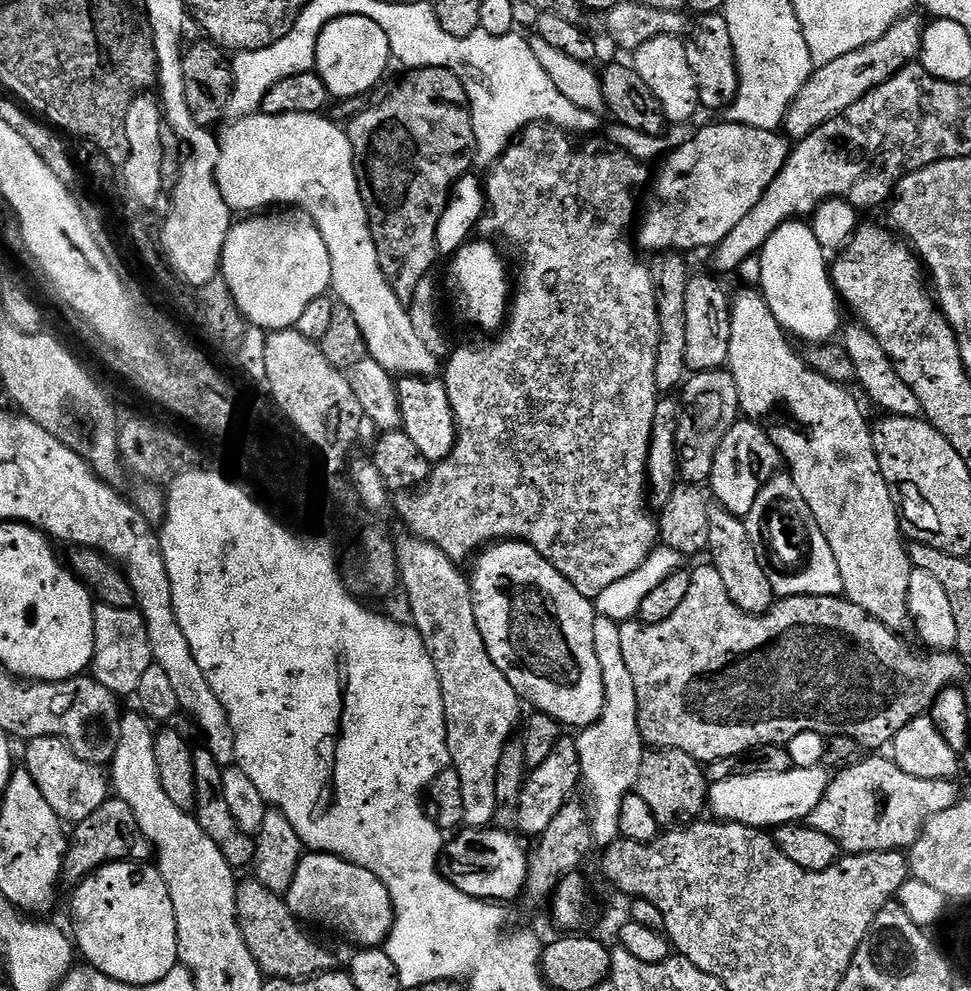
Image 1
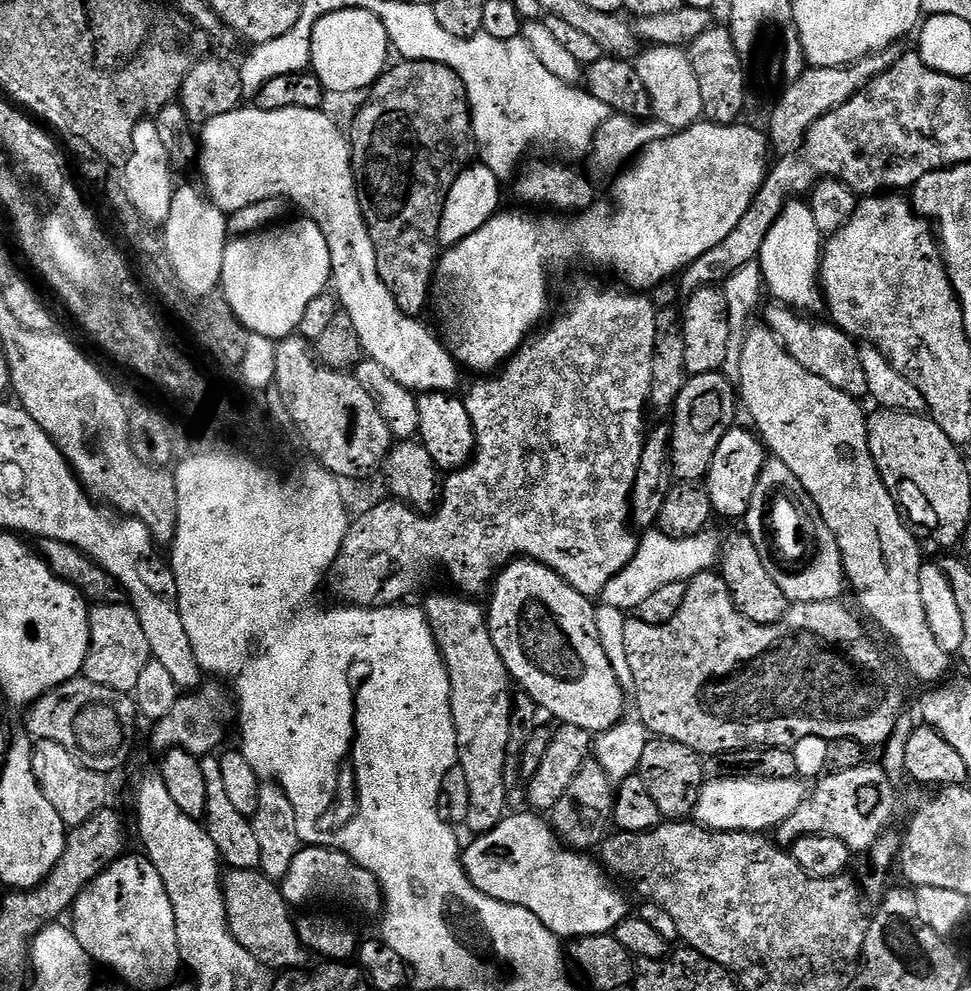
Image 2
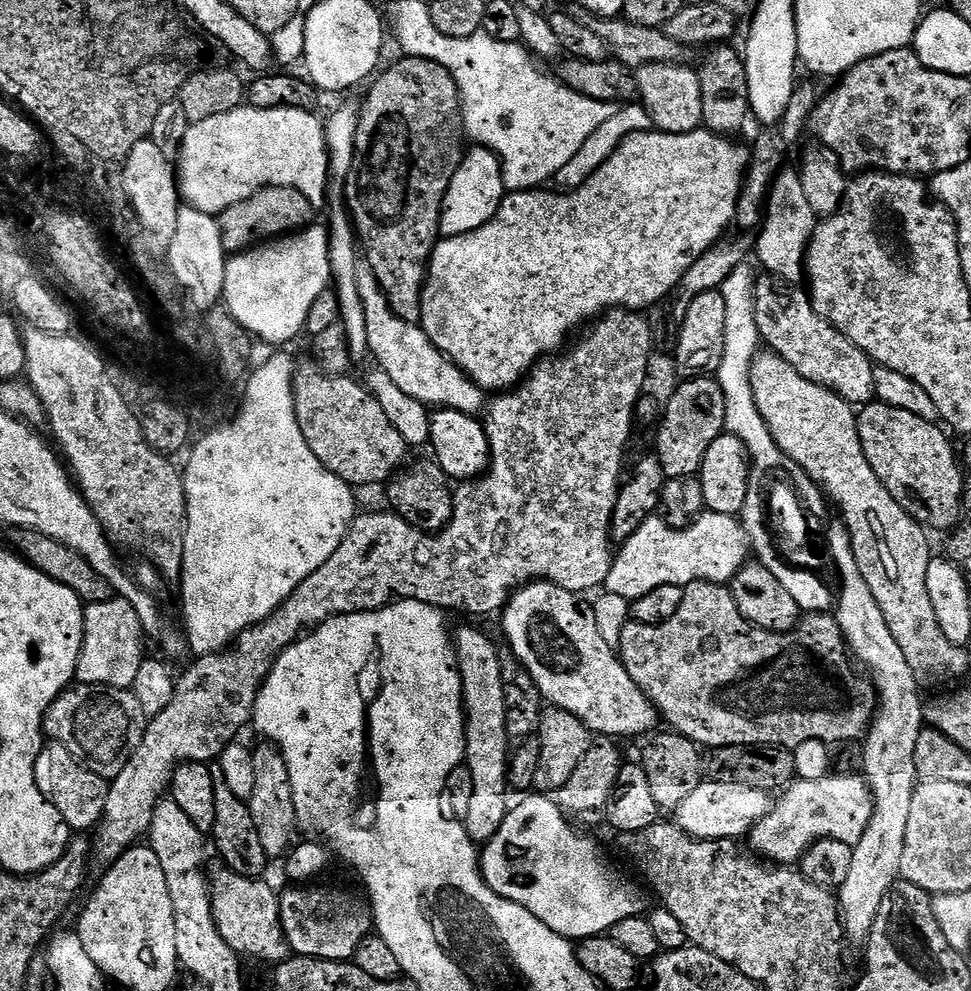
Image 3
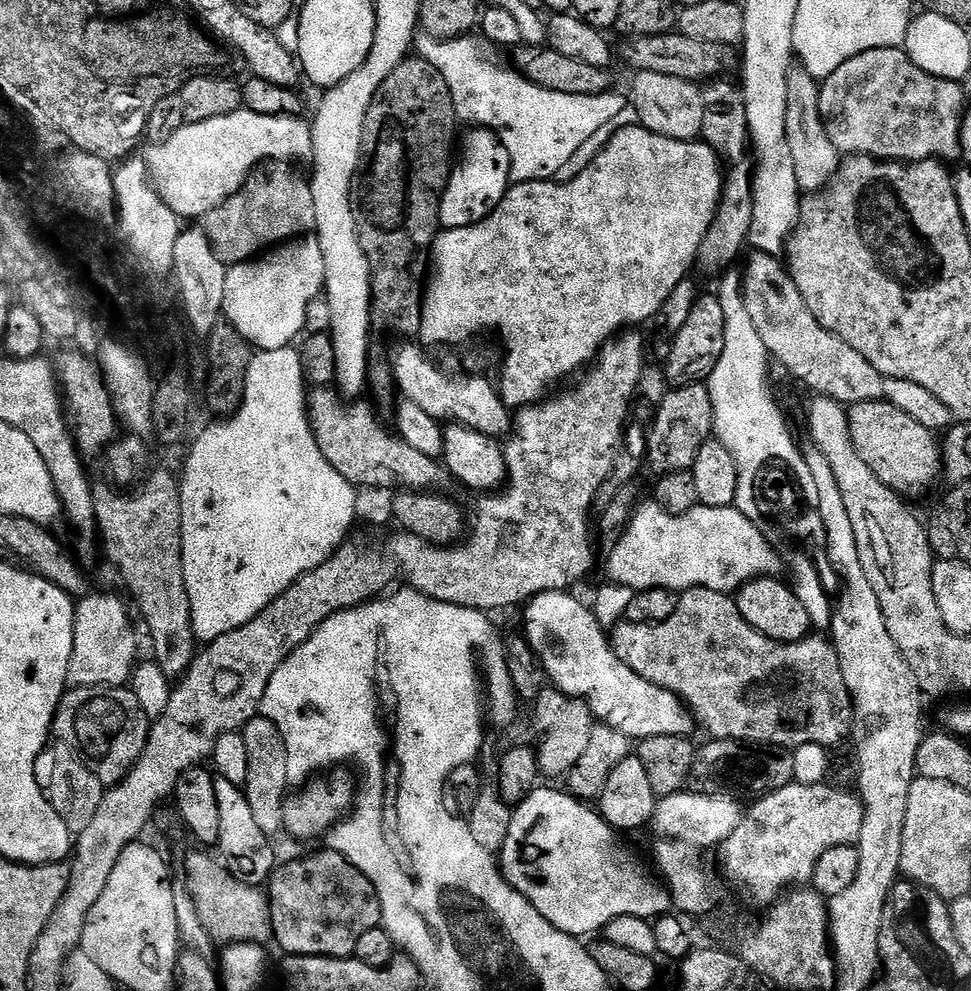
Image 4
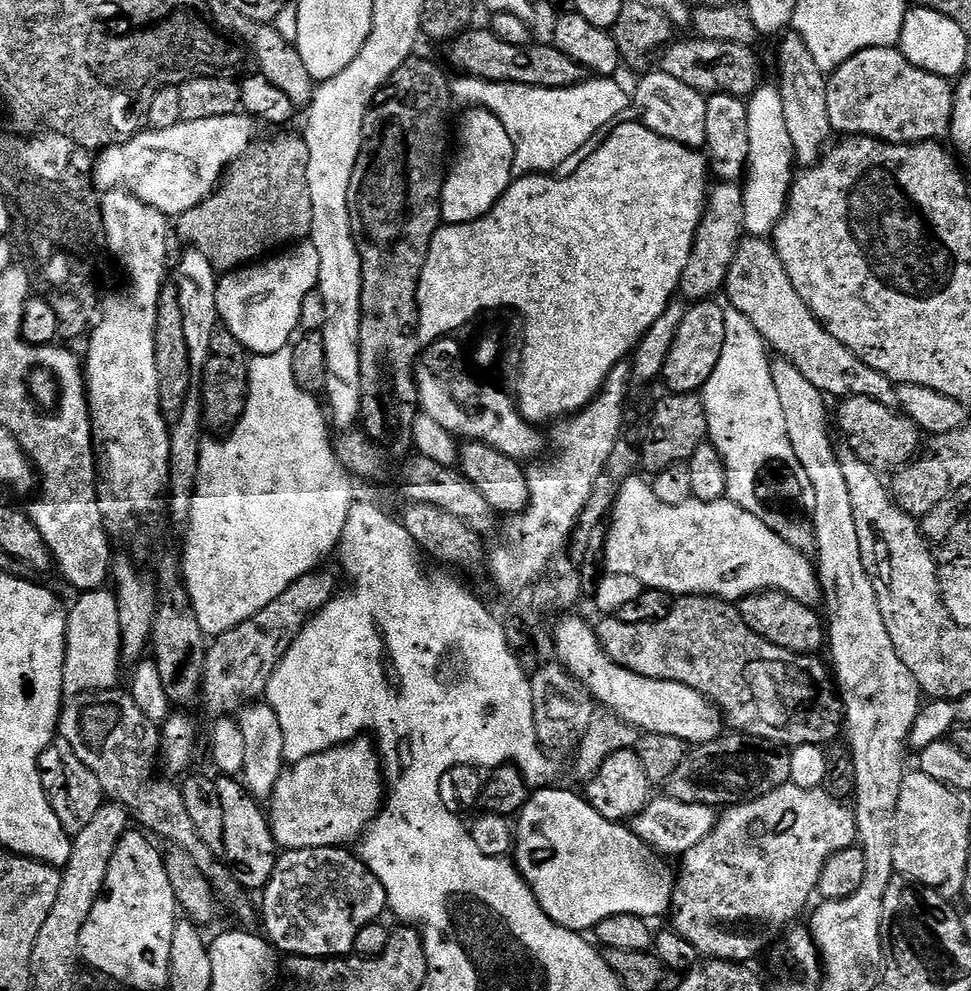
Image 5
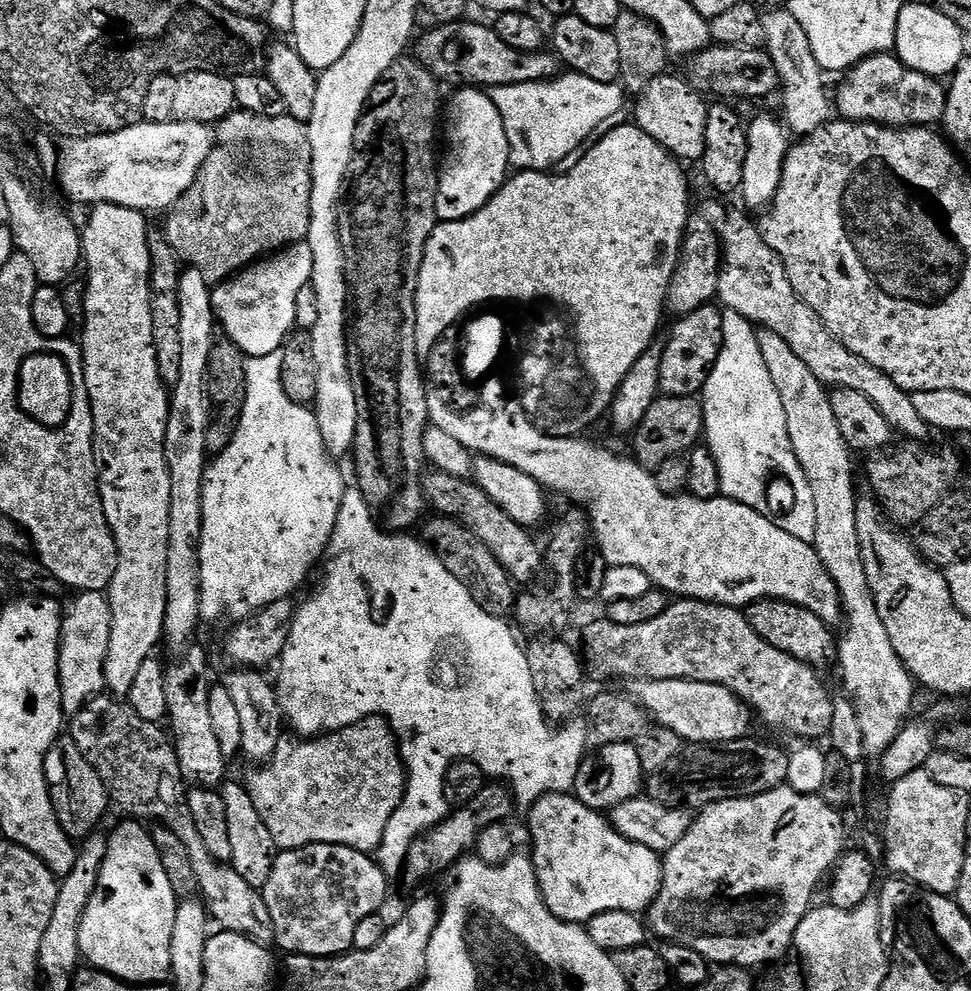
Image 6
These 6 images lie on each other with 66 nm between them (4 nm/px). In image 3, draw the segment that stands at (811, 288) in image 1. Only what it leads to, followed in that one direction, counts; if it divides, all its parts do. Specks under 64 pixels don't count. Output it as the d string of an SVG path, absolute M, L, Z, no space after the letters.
M785 167L775 173L775 179L768 189L766 207L762 212L762 223L759 225L760 237L754 240L754 256L760 259L765 273L771 274L781 281L789 280L789 285L805 279L806 269L804 257L808 255L808 243L818 223L814 210L810 210L810 202L806 198L806 190L802 190L800 173L794 167Z

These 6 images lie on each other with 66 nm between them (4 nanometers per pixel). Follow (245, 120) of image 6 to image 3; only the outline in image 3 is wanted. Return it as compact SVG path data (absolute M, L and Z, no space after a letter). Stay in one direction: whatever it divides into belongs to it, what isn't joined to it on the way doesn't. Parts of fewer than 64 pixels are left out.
M264 188L255 192L246 202L230 206L218 219L224 251L228 254L243 252L261 242L299 232L313 223L314 209L309 200L293 188Z

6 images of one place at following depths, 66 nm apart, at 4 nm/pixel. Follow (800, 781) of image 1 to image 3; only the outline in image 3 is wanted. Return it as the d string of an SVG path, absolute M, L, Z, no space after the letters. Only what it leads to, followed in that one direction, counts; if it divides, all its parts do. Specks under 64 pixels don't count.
M705 779L674 810L674 823L686 834L695 836L698 840L736 840L747 837L752 828L772 808L773 801L763 788L723 784Z

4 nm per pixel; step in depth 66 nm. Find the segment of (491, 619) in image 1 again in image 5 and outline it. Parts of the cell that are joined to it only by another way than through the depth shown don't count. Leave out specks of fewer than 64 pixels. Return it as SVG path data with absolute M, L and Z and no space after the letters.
M568 614L554 624L555 659L590 693L597 705L625 720L641 733L670 734L695 746L719 740L726 732L726 721L719 708L698 690L682 682L646 678L613 662L600 645L596 629L577 614Z

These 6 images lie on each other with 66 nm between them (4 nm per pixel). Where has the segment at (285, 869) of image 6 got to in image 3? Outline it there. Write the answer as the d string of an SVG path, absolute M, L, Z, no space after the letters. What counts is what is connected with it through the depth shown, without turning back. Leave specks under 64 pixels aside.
M318 883L288 886L290 888L285 892L279 893L282 930L288 939L289 949L298 956L351 961L359 944L374 928L369 901L363 895L355 896L348 888L327 888Z

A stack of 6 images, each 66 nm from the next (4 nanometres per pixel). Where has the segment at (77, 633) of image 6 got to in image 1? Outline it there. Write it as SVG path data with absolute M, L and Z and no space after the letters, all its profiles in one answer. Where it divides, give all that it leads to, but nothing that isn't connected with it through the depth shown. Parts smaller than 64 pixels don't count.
M97 603L95 610L94 658L90 675L117 698L135 697L146 670L154 662L146 622L136 608L115 608Z

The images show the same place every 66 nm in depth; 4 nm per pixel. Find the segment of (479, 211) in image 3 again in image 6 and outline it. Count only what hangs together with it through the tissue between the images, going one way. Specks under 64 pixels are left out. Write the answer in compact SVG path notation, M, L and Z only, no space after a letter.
M464 86L452 96L452 101L447 101L446 115L442 120L442 136L448 139L448 153L443 153L442 163L439 165L440 173L440 189L438 190L438 198L436 199L436 218L437 221L445 220L465 220L467 216L473 216L478 210L482 210L482 206L486 206L486 202L490 202L492 195L497 192L510 176L510 142L506 138L506 126L502 122L502 114L498 114L498 106L494 106L491 95L487 91L481 90L475 86Z

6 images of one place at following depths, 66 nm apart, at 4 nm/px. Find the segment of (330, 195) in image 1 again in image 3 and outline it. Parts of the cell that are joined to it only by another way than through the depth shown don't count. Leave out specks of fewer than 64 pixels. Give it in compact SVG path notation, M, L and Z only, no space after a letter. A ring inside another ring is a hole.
M241 106L230 110L230 114L217 114L214 118L206 118L206 122L198 122L189 126L186 130L185 138L180 143L178 163L178 185L179 195L183 203L189 208L197 208L206 214L219 217L221 212L226 211L230 206L238 206L238 202L246 202L246 198L253 196L255 192L260 192L264 188L293 188L298 190L313 206L313 209L320 210L324 204L324 199L328 196L328 180L330 181L330 169L328 167L328 143L324 137L325 121L316 117L315 111L307 112L301 108L279 108L278 110L258 110ZM361 275L358 283L360 301L366 314L368 351L373 357L376 355L376 360L380 363L377 364L379 371L390 374L390 382L394 382L398 390L410 394L410 398L418 398L418 402L429 405L433 409L449 408L467 416L483 413L486 408L484 389L477 386L448 357L442 355L419 324L406 322L392 313L392 307L388 305L388 299L381 292L375 276Z

